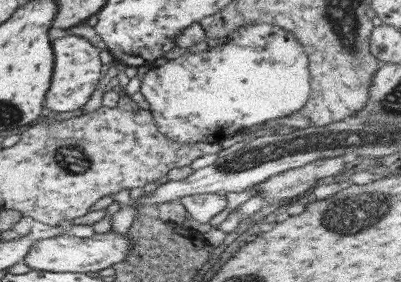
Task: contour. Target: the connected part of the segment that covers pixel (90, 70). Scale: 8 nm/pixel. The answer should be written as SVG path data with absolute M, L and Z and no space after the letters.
M70 35L53 39L51 52L53 54L53 66L49 90L45 94L45 108L53 113L77 110L77 108L82 107L82 104L85 104L86 100L89 100L95 91L96 84L99 84L101 80L100 51L87 40Z

